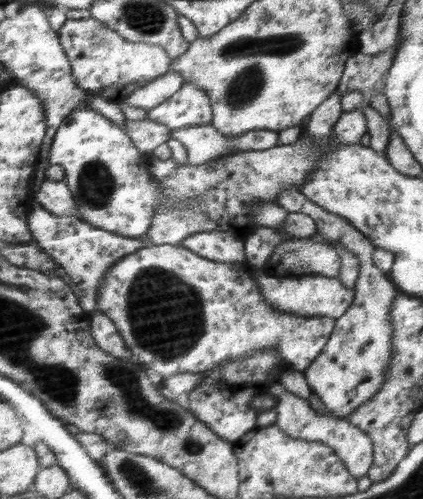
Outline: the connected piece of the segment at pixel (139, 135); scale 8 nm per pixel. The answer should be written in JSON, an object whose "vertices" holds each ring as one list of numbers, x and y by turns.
{"vertices":[[135,119,125,121,123,130,127,131,135,147,138,147,139,151,145,155,149,155,161,143,169,141,172,131,171,128,161,122,135,121]]}

